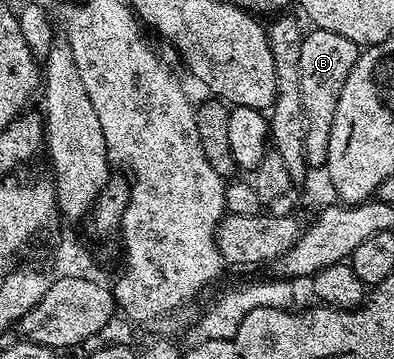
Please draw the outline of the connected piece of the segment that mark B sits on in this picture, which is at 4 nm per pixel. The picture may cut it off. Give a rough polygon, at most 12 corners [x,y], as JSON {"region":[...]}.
{"region":[[323,28],[300,46],[311,169],[328,158],[332,118],[359,45]]}

